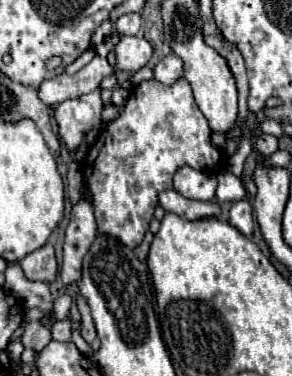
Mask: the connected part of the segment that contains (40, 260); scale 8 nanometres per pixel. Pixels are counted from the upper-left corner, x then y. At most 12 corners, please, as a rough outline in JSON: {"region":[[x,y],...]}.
{"region":[[53,244],[27,254],[21,268],[27,278],[53,282],[57,262]]}

